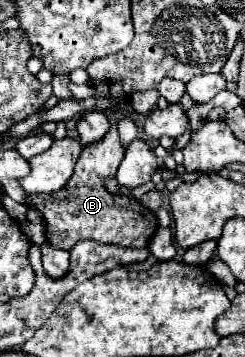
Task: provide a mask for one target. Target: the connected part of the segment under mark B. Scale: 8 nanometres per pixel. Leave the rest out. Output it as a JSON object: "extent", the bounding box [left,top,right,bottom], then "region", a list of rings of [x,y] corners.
{"extent":[26,121,158,249],"region":[[[112,121],[112,127],[102,141],[84,147],[64,191],[58,191],[56,195],[26,195],[26,205],[40,211],[44,219],[48,245],[56,249],[72,249],[80,239],[92,239],[120,247],[148,247],[158,229],[156,215],[140,201],[106,189],[106,179],[116,175],[122,157],[124,147],[118,139],[116,121]]]}

